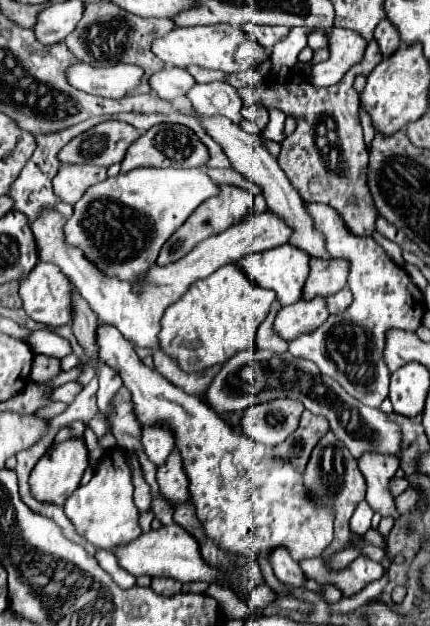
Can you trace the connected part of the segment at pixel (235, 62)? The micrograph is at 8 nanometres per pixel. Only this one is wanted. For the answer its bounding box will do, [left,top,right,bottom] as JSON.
[152,24,270,72]

